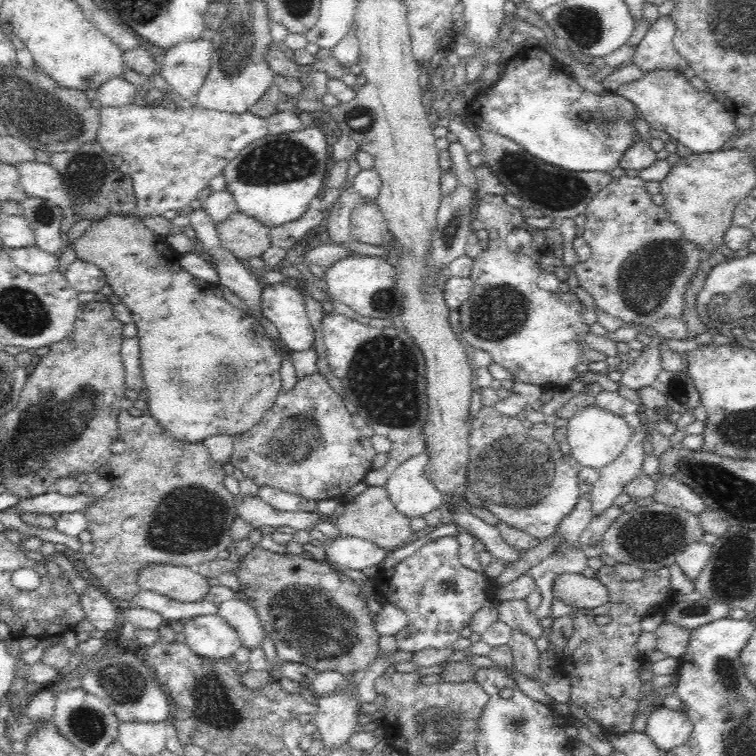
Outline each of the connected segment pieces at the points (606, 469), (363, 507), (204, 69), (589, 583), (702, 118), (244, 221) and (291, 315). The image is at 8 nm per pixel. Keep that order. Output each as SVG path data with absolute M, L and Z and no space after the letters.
M646 428L633 432L622 454L610 464L599 469L598 481L592 490L592 510L599 517L615 505L615 500L626 492L626 486L644 474L642 463L647 455L644 451Z
M369 486L362 494L345 504L344 511L339 517L329 516L327 521L332 522L340 530L340 535L365 538L388 552L404 547L416 537L411 529L411 518L395 508L384 487Z
M198 39L183 42L164 52L160 73L169 90L184 100L196 101L199 90L207 77L215 46L212 41Z
M565 574L553 584L554 598L578 609L593 609L609 601L607 588L596 578Z
M656 68L643 72L638 79L618 86L616 93L634 103L651 130L668 132L672 139L696 154L717 152L732 138L732 134L738 133L734 126L734 120L736 120L734 113L726 110L712 93L697 90L684 73L672 68Z
M234 212L226 217L226 220L216 224L218 241L220 246L227 251L233 253L240 260L250 260L256 264L256 259L260 258L261 254L271 245L269 241L269 227L264 226L256 218L252 218L242 212Z
M284 283L270 285L263 290L263 316L280 333L287 353L308 352L313 348L315 332L308 319L304 299L298 291Z

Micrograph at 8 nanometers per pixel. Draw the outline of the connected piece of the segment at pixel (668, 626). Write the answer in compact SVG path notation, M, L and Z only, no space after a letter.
M663 623L656 631L657 650L682 662L687 653L692 632L673 623Z

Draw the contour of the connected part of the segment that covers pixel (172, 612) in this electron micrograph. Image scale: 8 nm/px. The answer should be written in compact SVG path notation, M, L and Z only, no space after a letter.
M139 589L131 601L122 604L122 606L123 610L131 607L153 610L160 613L166 623L180 620L186 622L192 618L205 617L206 615L215 615L217 613L217 604L210 602L206 598L198 600L198 602L185 603L142 589Z

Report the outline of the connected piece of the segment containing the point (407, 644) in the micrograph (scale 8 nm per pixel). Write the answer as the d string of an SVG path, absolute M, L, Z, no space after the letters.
M444 536L426 541L416 553L394 566L394 574L388 580L386 600L406 613L410 624L406 630L395 636L397 650L409 653L422 652L426 648L432 650L446 650L454 646L458 638L462 637L462 630L468 628L469 621L474 613L486 602L488 598L494 598L494 592L499 584L492 581L492 588L487 591L486 579L482 573L462 565L458 558L459 543L456 536Z

